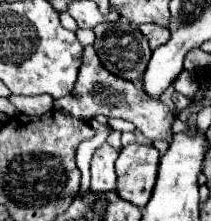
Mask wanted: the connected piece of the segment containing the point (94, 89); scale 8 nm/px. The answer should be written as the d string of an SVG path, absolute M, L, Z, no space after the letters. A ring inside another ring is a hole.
M94 47L84 49L84 63L80 67L76 87L68 97L54 101L54 109L62 111L64 115L84 119L84 121L88 121L94 115L120 117L120 119L134 123L136 129L150 141L156 141L156 139L170 141L172 139L172 123L178 117L178 111L172 111L160 99L150 99L150 95L146 95L146 91L142 91L140 83L132 83L128 79L116 77L110 71L106 71L102 67Z

